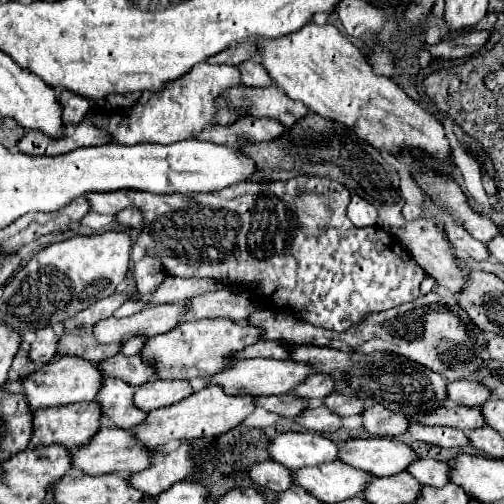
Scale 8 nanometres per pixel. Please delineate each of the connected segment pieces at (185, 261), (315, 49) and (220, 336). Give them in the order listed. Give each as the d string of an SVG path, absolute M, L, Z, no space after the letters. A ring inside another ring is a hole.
M325 177L237 183L225 191L213 191L213 195L145 195L145 191L97 191L85 195L85 199L89 199L91 211L105 215L117 215L129 205L139 207L143 211L145 225L137 237L137 245L141 245L147 255L161 259L169 275L209 277L229 283L243 283L251 289L257 289L261 299L265 299L265 303L271 307L285 311L293 309L295 317L331 331L345 331L353 323L361 323L361 319L371 311L387 311L395 305L417 299L421 281L427 277L425 271L421 271L421 267L409 259L409 253L403 251L401 243L397 243L387 231L381 231L377 225L355 227L345 215L351 199L349 189L343 189L337 181ZM305 187L327 195L333 203L329 229L321 237L303 237L297 231L293 199L297 197L297 191Z
M307 23L293 35L275 41L255 39L255 43L259 47L261 65L287 97L303 101L307 109L321 117L353 127L353 131L375 149L385 149L391 155L401 149L421 149L439 161L451 157L449 139L437 117L427 113L389 77L377 75L359 49L341 35L337 27Z
M201 319L201 321L185 321L175 327L175 331L161 333L151 337L143 347L141 355L149 359L155 367L159 379L193 379L193 377L209 377L217 375L221 367L229 367L233 363L231 355L243 351L247 345L253 345L261 339L261 329L249 323L235 323L231 319ZM193 369L195 373L185 373Z

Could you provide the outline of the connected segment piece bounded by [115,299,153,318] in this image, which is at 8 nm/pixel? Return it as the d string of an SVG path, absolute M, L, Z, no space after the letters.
M135 299L135 301L127 301L115 315L117 318L129 317L133 313L139 313L141 309L149 309L153 303L147 303L147 301L141 301L141 299Z

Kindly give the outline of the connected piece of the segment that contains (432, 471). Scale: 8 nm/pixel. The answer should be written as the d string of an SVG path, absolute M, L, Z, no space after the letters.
M419 459L417 463L409 465L407 471L417 481L431 485L431 487L445 487L451 481L449 479L451 467L447 463L441 463L441 461L435 461L435 459Z

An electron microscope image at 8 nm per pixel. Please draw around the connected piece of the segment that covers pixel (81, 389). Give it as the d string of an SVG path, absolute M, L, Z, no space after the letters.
M69 355L69 357L51 359L45 367L41 367L35 373L31 373L29 377L25 377L23 393L25 393L31 409L37 411L39 407L45 409L45 407L59 407L59 405L69 405L69 403L79 403L79 401L95 401L95 397L101 389L101 381L103 381L103 373L99 369L99 363L87 361L77 355Z

